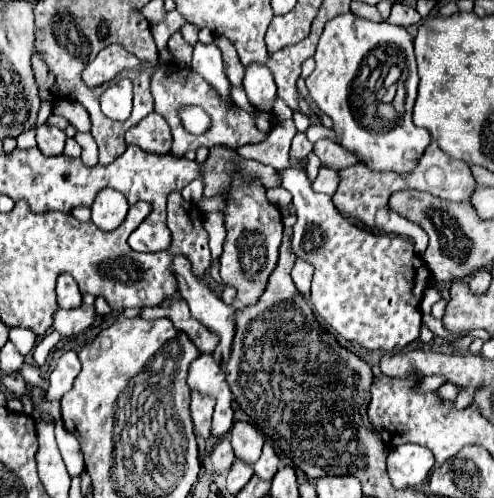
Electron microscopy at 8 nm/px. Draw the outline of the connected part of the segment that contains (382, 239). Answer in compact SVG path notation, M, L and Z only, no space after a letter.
M282 170L282 186L292 194L298 222L294 224L292 250L298 258L314 264L312 278L312 294L310 302L314 310L332 326L342 338L356 342L368 350L380 352L400 352L406 344L420 338L422 318L420 318L420 300L422 292L428 288L430 272L424 260L414 254L414 244L410 240L388 236L388 234L372 234L348 222L332 204L332 198L326 194L316 194L310 188L306 172L302 170Z

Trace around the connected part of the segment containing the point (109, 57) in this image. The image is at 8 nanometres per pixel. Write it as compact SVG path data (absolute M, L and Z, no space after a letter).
M112 44L96 56L94 62L86 66L82 78L86 86L100 86L100 82L108 82L114 78L114 72L122 72L124 68L142 68L144 64L130 52L124 50L120 44Z

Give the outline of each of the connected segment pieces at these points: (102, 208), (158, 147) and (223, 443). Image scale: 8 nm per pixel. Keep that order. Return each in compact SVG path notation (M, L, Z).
M102 190L92 204L92 222L100 230L116 230L124 222L128 208L126 198L118 190Z
M152 112L138 126L126 132L126 142L152 154L168 154L172 146L172 134L166 120Z
M224 438L224 440L220 440L216 446L214 446L214 450L210 452L210 464L212 464L212 468L216 470L216 472L226 472L230 466L232 466L232 462L234 462L234 450L232 450L232 446L230 446L230 442Z

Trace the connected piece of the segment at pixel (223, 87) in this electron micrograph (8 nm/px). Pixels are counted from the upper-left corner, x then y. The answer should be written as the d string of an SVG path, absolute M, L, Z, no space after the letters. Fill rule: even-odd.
M196 42L194 46L194 58L192 58L192 70L204 76L210 86L218 90L220 96L230 100L230 82L224 74L224 64L222 64L222 54L216 44L202 44Z

